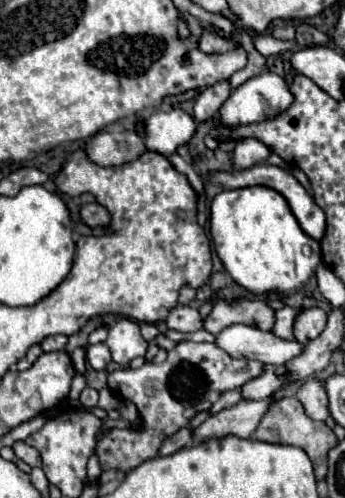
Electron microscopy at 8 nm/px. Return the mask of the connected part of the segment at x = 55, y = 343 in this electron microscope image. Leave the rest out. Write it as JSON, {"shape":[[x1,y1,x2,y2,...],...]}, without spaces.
{"shape":[[49,336,41,342,41,348,43,352,57,352,57,350,65,350,67,346,67,336]]}

